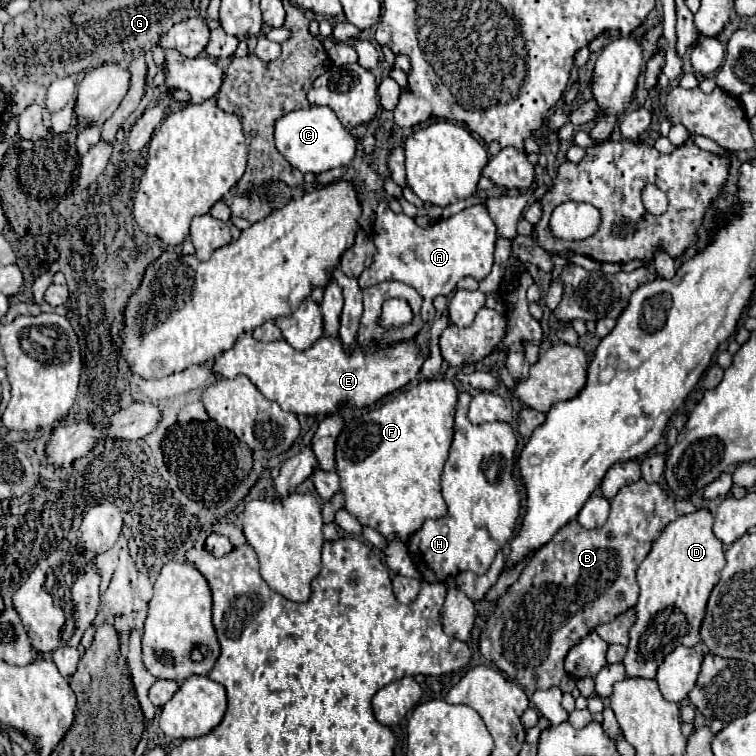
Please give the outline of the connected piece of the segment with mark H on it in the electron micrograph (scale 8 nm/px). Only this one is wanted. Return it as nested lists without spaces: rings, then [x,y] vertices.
[[[468,392],[459,393],[455,436],[441,476],[443,498],[447,498],[449,512],[445,518],[425,520],[407,542],[417,570],[427,582],[445,582],[449,576],[465,570],[475,574],[487,572],[495,552],[513,536],[519,516],[521,498],[511,476],[517,448],[515,433],[507,422],[471,424],[467,418],[471,400]]]

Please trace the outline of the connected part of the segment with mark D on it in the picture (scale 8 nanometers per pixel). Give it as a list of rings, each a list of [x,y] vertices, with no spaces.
[[[697,510],[687,516],[679,516],[675,522],[671,522],[661,536],[655,540],[651,552],[637,568],[637,584],[641,588],[639,602],[633,606],[637,620],[629,630],[629,646],[627,654],[623,658],[625,674],[627,678],[647,678],[653,680],[657,676],[657,668],[669,656],[679,644],[683,646],[695,646],[701,642],[701,622],[705,618],[707,598],[717,580],[721,578],[721,570],[725,566],[725,550],[721,542],[713,536],[713,516],[709,510]]]

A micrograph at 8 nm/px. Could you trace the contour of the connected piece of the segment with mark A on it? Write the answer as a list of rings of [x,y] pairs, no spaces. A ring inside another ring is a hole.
[[[381,202],[377,210],[379,212],[375,212],[373,222],[373,242],[377,250],[371,266],[365,268],[363,274],[357,278],[361,290],[389,280],[405,282],[413,286],[423,298],[421,308],[423,322],[433,322],[435,296],[439,294],[449,296],[463,276],[485,280],[491,274],[497,228],[485,206],[465,208],[463,212],[447,220],[441,220],[429,228],[419,228],[413,218],[391,212],[387,202]]]

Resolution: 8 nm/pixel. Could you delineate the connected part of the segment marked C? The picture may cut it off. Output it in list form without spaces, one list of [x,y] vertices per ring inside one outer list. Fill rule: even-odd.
[[[309,106],[287,112],[275,122],[275,146],[283,154],[283,158],[299,172],[321,174],[331,168],[347,166],[355,156],[357,142],[341,126],[341,122],[329,106]]]

